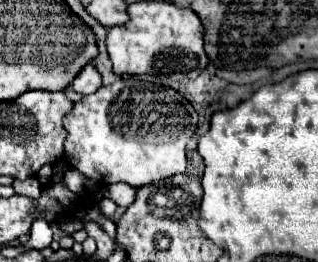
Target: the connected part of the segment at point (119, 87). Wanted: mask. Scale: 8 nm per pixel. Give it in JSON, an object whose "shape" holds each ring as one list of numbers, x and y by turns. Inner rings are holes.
{"shape":[[129,78,117,80,111,86,101,86,95,94,77,100,73,110,63,118,63,126,69,132,65,140,65,160,71,168,101,184,125,182,133,188,141,188,185,172,185,152,189,138,197,130,197,112,179,92,165,86,155,86,153,82]]}

